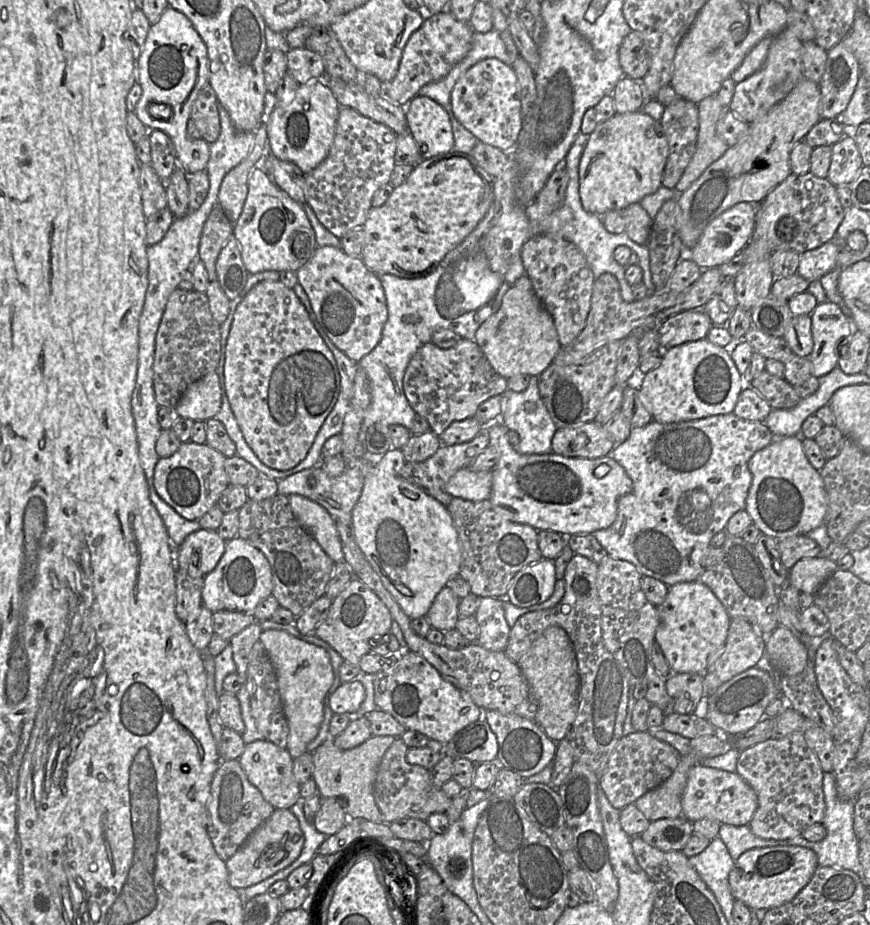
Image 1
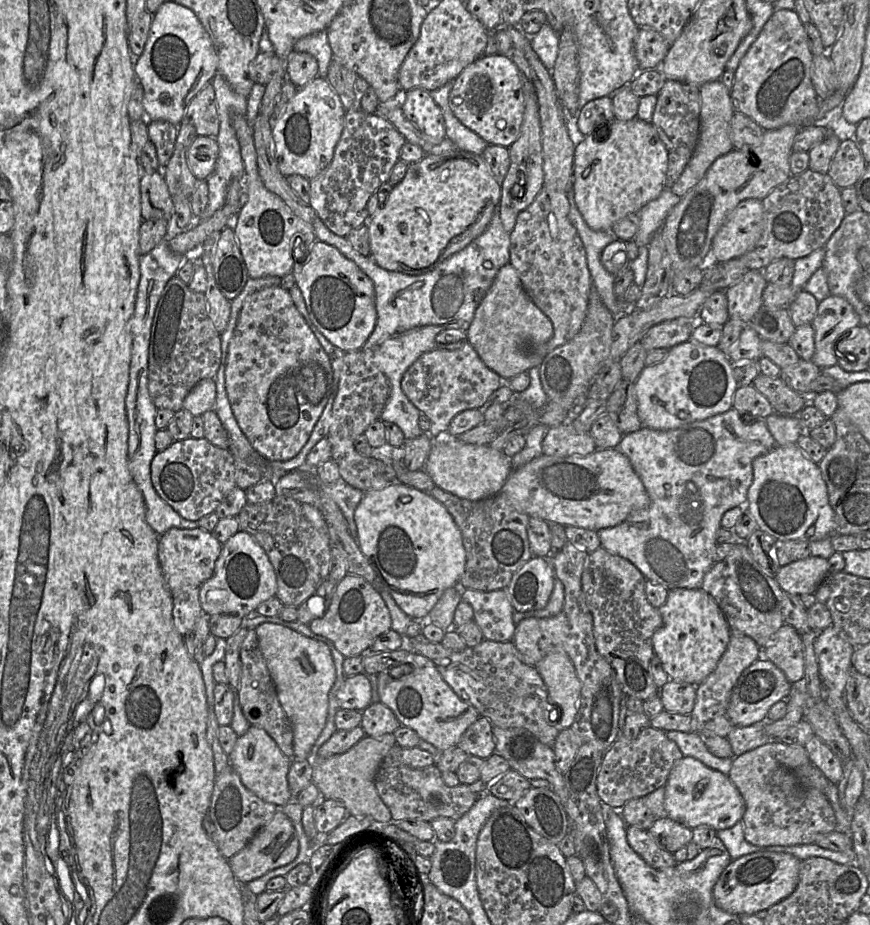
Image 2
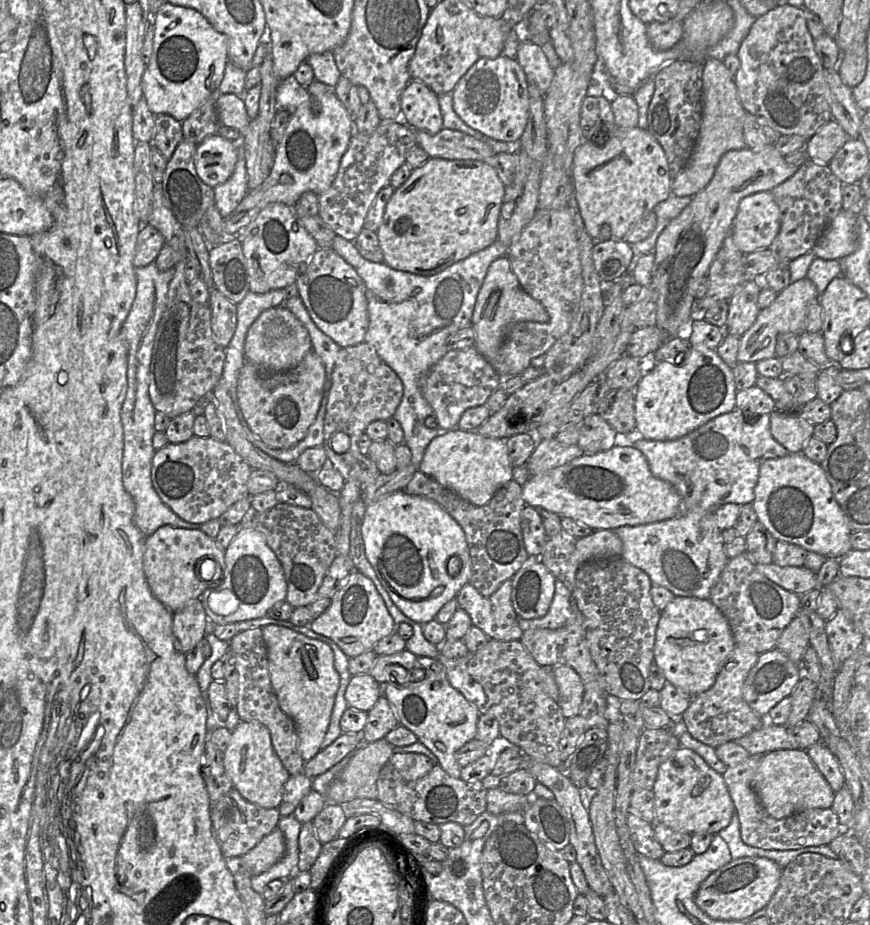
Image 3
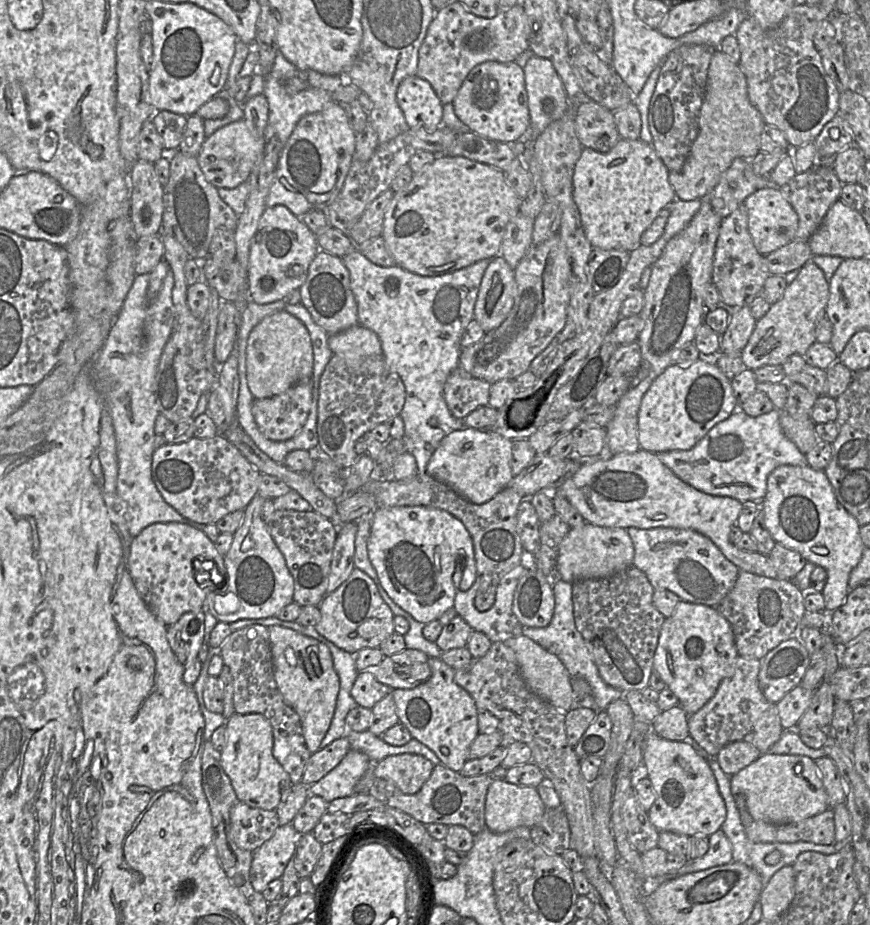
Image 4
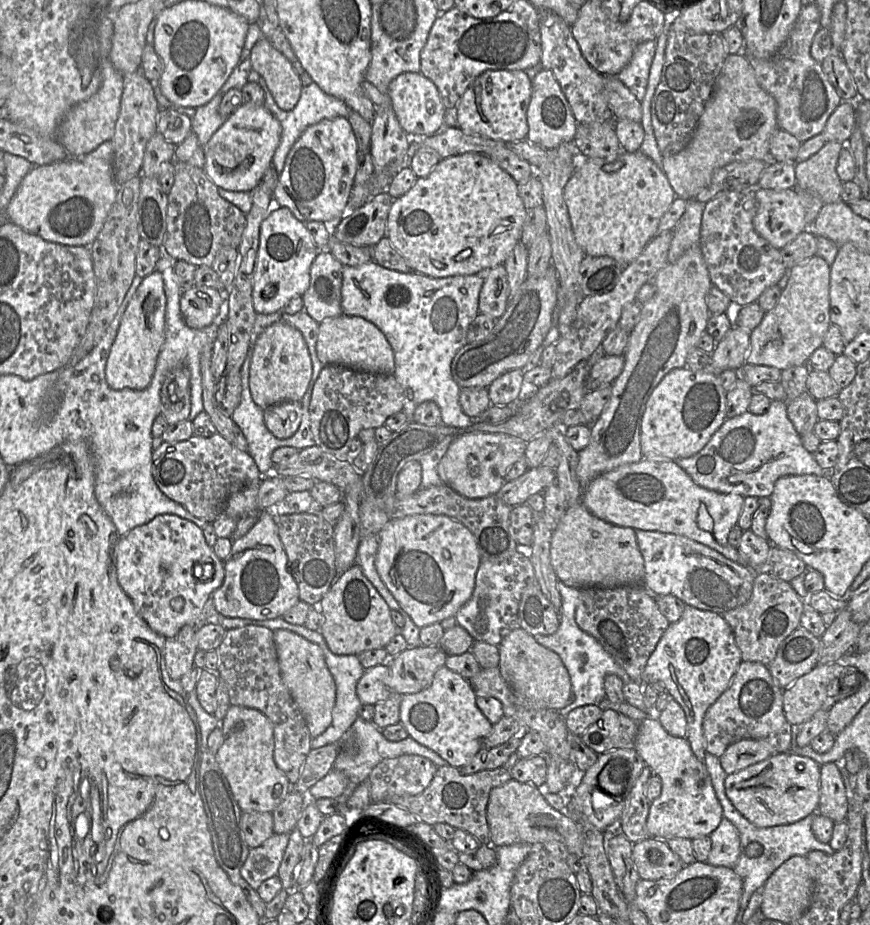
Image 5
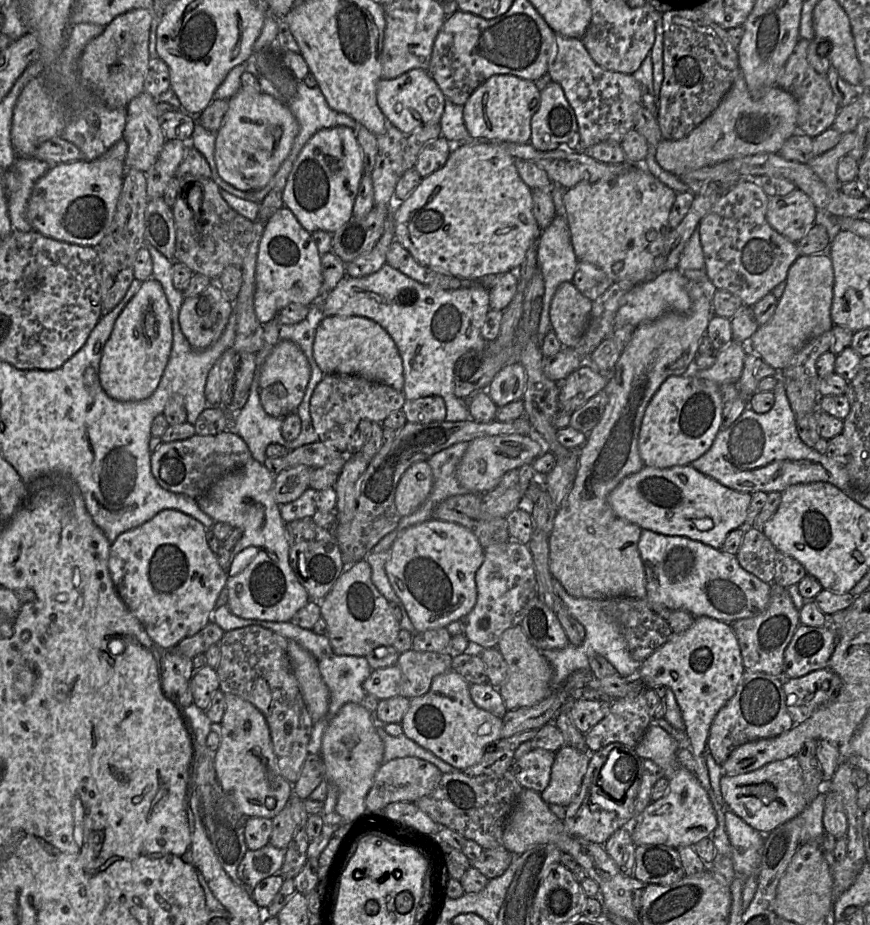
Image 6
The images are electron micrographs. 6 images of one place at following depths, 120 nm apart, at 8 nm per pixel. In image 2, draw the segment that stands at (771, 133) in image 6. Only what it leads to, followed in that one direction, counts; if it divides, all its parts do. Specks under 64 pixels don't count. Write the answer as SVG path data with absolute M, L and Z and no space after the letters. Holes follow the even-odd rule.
M714 80L700 85L700 132L694 152L678 180L670 190L683 197L706 174L712 163L721 155L734 149L730 138L730 123L735 113L731 91L720 81Z

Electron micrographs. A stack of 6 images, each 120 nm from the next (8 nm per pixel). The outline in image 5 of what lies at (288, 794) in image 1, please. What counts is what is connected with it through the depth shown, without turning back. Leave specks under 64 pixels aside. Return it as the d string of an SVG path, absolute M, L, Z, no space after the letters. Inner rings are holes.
M230 705L219 727L223 733L223 743L215 754L216 761L226 776L241 811L272 813L293 785L274 762L271 721L257 709Z

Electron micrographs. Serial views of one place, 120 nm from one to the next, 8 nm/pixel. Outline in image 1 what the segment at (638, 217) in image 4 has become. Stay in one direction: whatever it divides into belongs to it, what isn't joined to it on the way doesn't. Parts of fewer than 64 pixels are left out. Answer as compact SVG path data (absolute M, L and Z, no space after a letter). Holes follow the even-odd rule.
M642 110L624 114L615 113L613 117L596 126L594 131L589 135L585 149L581 156L579 164L579 196L584 210L598 216L603 216L611 210L624 210L633 203L639 203L645 196L655 193L662 186L661 181L667 158L668 142L659 121L654 120Z

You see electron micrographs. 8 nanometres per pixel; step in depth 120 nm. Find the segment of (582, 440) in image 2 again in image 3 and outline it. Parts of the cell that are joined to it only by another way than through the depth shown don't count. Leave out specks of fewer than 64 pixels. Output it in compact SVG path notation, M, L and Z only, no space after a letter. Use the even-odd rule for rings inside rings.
M555 438L537 442L534 452L526 462L530 476L540 475L584 455L577 445L564 445Z

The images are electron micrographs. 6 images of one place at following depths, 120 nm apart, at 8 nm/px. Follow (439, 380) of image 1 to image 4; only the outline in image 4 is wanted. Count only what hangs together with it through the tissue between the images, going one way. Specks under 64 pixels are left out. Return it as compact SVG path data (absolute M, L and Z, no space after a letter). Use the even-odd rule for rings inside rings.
M458 366L444 385L444 399L451 414L464 419L479 407L487 406L491 384L475 378Z

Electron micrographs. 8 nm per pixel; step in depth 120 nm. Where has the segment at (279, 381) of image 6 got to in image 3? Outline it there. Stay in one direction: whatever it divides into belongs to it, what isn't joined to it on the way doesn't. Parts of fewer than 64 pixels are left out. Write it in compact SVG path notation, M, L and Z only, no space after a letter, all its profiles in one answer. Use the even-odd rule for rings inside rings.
M278 306L263 311L250 326L244 356L264 373L283 373L296 367L311 350L312 342L305 326L285 306Z

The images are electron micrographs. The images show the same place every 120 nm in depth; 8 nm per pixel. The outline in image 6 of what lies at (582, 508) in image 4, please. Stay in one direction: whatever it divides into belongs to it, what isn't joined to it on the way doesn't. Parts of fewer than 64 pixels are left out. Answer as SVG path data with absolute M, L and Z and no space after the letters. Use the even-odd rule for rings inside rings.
M691 465L665 469L644 466L609 494L615 514L643 530L668 536L685 536L721 549L727 535L745 527L752 494L728 488Z

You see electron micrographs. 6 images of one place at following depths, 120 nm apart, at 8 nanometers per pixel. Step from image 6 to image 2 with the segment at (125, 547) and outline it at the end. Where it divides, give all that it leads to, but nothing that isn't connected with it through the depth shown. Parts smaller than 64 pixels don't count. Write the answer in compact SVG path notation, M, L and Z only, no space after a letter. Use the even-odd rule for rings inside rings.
M199 526L194 529L171 528L159 538L158 558L166 584L172 593L201 587L214 574L215 563L222 545L213 535Z

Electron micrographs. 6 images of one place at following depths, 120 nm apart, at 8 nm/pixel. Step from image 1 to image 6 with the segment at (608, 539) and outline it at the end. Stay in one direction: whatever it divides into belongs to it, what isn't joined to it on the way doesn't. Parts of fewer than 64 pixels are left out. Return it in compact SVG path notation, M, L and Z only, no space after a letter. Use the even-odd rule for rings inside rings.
M777 372L776 381L777 384L773 389L774 404L768 412L756 413L748 406L729 427L720 429L711 447L689 465L728 488L750 494L758 491L782 493L792 485L826 482L827 476L830 474L828 469L830 467L831 472L832 464L833 471L836 462L825 454L820 454L815 449L808 447L800 439L796 429L796 414L791 409L786 396L785 379L779 372ZM643 529L638 549L645 569L646 602L653 611L654 608L685 610L694 617L707 616L731 624L739 619L755 617L767 608L771 584L744 570L736 555L685 536L668 536Z

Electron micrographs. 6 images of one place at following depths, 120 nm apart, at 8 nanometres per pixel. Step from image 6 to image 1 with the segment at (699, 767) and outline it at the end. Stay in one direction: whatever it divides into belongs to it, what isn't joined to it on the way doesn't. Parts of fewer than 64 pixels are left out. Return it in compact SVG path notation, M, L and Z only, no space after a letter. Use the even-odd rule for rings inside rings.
M700 580L680 582L669 587L665 601L657 607L659 625L655 634L655 642L661 647L672 672L704 674L724 650L730 616L723 604L709 587Z

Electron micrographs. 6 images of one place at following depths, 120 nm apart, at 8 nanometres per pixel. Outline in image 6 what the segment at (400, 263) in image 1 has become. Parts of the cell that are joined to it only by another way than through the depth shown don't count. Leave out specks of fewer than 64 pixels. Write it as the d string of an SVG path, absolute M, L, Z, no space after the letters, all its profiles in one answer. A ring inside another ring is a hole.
M470 140L465 143L454 144L445 165L423 178L420 185L405 201L395 203L393 208L396 220L395 241L402 244L421 265L456 277L480 280L488 275L500 275L508 271L517 271L525 259L529 247L533 243L539 242L542 229L533 215L532 190L520 178L515 166L515 158L504 150L499 143Z

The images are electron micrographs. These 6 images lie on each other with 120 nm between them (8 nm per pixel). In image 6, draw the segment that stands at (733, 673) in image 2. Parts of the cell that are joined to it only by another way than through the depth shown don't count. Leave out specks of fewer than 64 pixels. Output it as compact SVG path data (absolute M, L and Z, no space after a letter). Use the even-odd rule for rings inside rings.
M744 669L735 694L720 709L710 727L707 746L715 762L722 765L738 746L779 736L795 725L786 707L783 681L781 677Z

